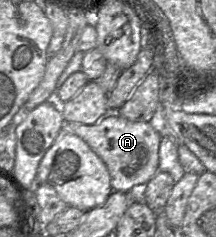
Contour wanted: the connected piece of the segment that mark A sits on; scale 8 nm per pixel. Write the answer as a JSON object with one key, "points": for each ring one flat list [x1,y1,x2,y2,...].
{"points":[[109,112,95,124,81,124,64,120,62,130,82,138,106,164,114,191,139,193,158,172,161,134,159,125,129,121,117,112]]}

